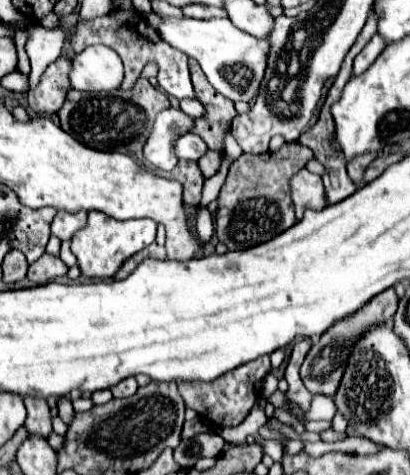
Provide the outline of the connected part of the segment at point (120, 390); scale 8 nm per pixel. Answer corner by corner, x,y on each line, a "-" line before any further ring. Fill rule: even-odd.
129,377
129,379
123,379
121,383
117,383
117,385
111,389
111,393
113,393
113,397
121,397
121,399
123,399
123,397
135,395
137,389
139,389
137,381
135,381
133,377

